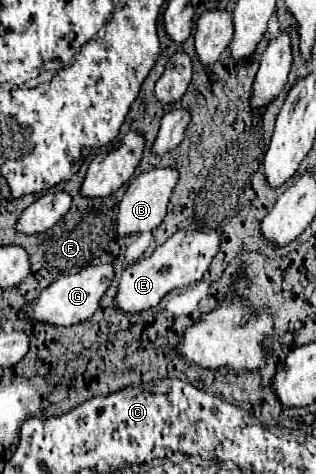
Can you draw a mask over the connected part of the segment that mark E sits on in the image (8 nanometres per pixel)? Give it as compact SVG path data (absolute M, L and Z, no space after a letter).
M191 230L175 232L165 244L155 248L155 252L149 258L129 264L123 270L119 290L113 300L115 310L125 314L149 310L155 308L165 294L199 282L207 272L213 256L217 254L219 244L221 244L221 236L217 232L191 232Z

